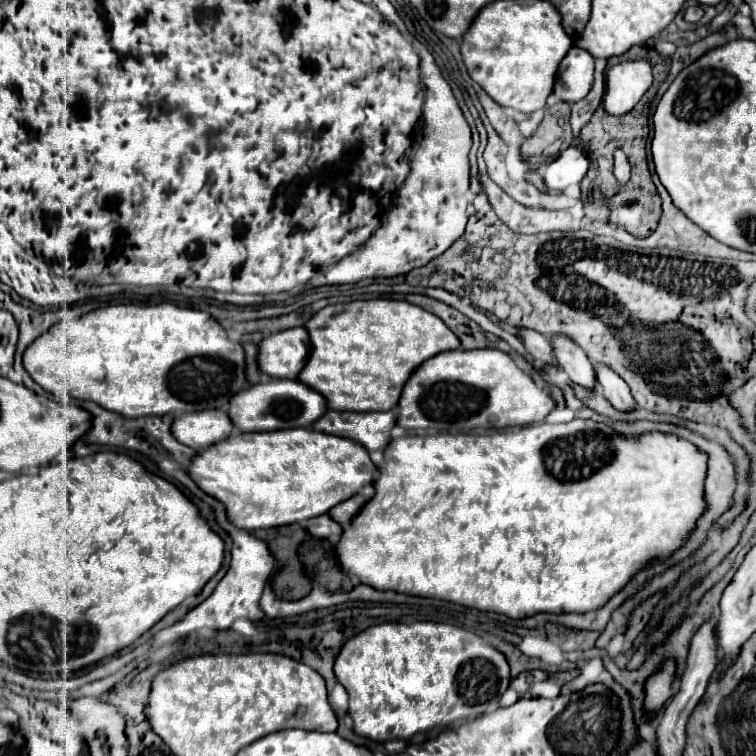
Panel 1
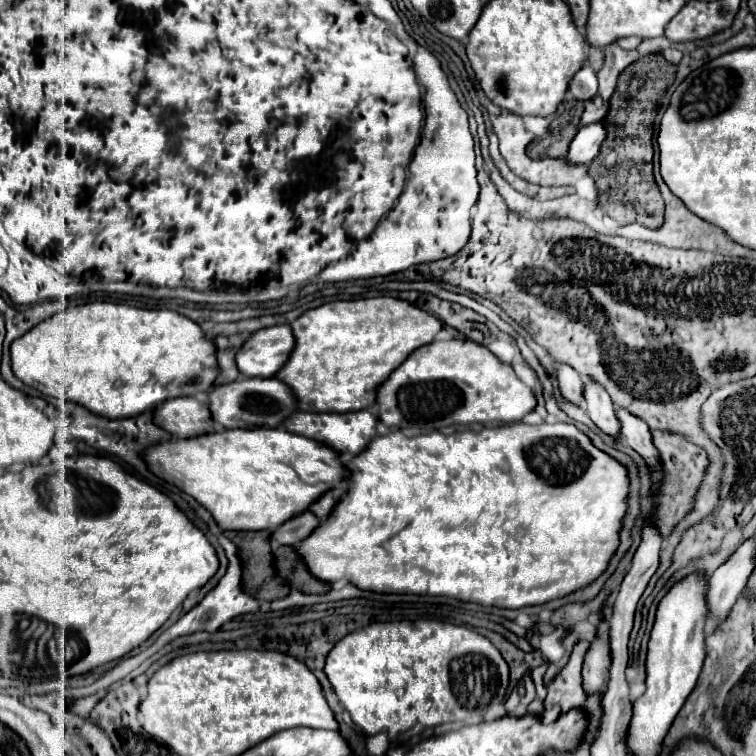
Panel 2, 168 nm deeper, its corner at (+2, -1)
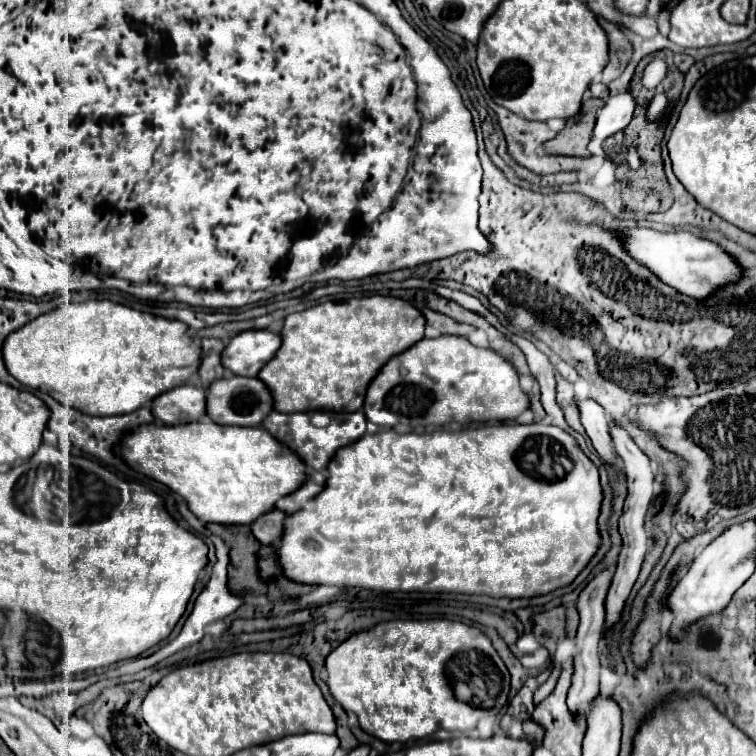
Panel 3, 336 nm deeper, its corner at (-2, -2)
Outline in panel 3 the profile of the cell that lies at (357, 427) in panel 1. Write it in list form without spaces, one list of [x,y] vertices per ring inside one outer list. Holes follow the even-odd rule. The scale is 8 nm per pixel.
[[[272,410],[272,414],[268,414],[268,418],[264,418],[262,426],[278,440],[282,440],[284,444],[288,444],[302,460],[304,464],[308,464],[310,470],[318,470],[324,472],[330,464],[330,460],[336,456],[336,452],[340,448],[346,448],[350,444],[354,444],[356,440],[360,440],[366,434],[366,416],[364,410],[352,412],[352,414],[336,414],[330,412],[330,424],[324,428],[316,428],[310,422],[312,412],[296,412],[296,414],[282,414]]]

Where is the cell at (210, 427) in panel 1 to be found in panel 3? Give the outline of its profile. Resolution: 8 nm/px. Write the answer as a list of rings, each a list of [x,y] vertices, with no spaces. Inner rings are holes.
[[[192,384],[174,388],[154,400],[152,414],[158,422],[167,425],[200,422],[206,416],[206,390]]]

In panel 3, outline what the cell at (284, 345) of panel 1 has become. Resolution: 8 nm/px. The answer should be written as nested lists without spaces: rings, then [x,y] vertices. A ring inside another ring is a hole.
[[[246,330],[232,338],[226,346],[222,364],[246,378],[256,378],[258,372],[276,356],[282,344],[282,336],[272,330]]]

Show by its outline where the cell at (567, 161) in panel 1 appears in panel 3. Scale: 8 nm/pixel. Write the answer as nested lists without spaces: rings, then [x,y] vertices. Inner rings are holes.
[[[630,92],[608,98],[608,102],[598,112],[596,126],[594,126],[594,132],[592,132],[592,140],[604,142],[612,134],[624,130],[632,120],[634,106],[636,104],[634,104],[634,98],[630,96]]]

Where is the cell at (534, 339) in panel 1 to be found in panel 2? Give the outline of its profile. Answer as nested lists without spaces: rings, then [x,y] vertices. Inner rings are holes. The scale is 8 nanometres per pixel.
[[[568,365],[558,367],[558,383],[560,383],[560,393],[566,401],[572,405],[582,407],[584,405],[584,381],[582,377]]]

